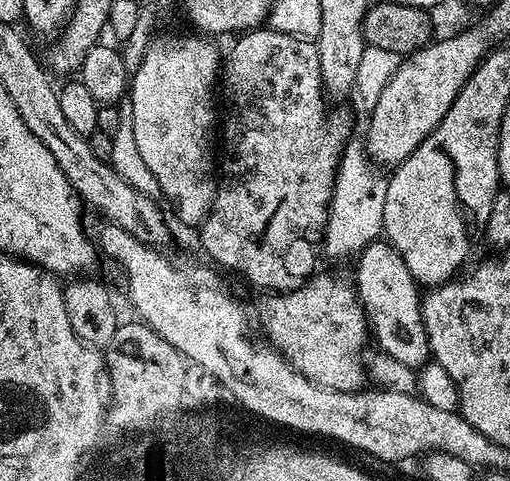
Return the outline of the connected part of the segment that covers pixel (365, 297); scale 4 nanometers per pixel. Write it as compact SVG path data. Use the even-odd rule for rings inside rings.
M384 239L367 244L356 257L357 280L355 287L365 314L369 318L372 339L377 339L376 347L391 354L391 358L403 362L403 366L420 370L430 363L429 339L421 317L422 293L417 280L407 270L407 262Z

